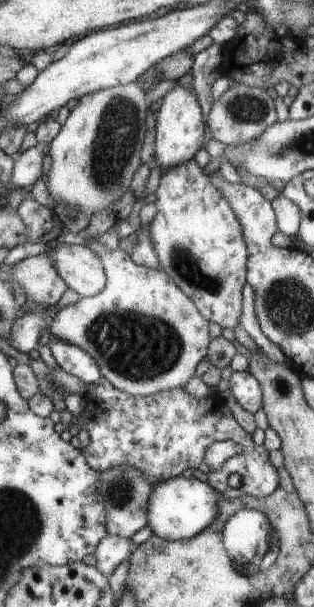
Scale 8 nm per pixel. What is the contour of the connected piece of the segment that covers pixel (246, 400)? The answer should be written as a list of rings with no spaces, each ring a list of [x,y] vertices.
[[[250,371],[234,372],[229,378],[229,389],[234,399],[248,411],[255,414],[263,408],[263,390],[260,381]]]

